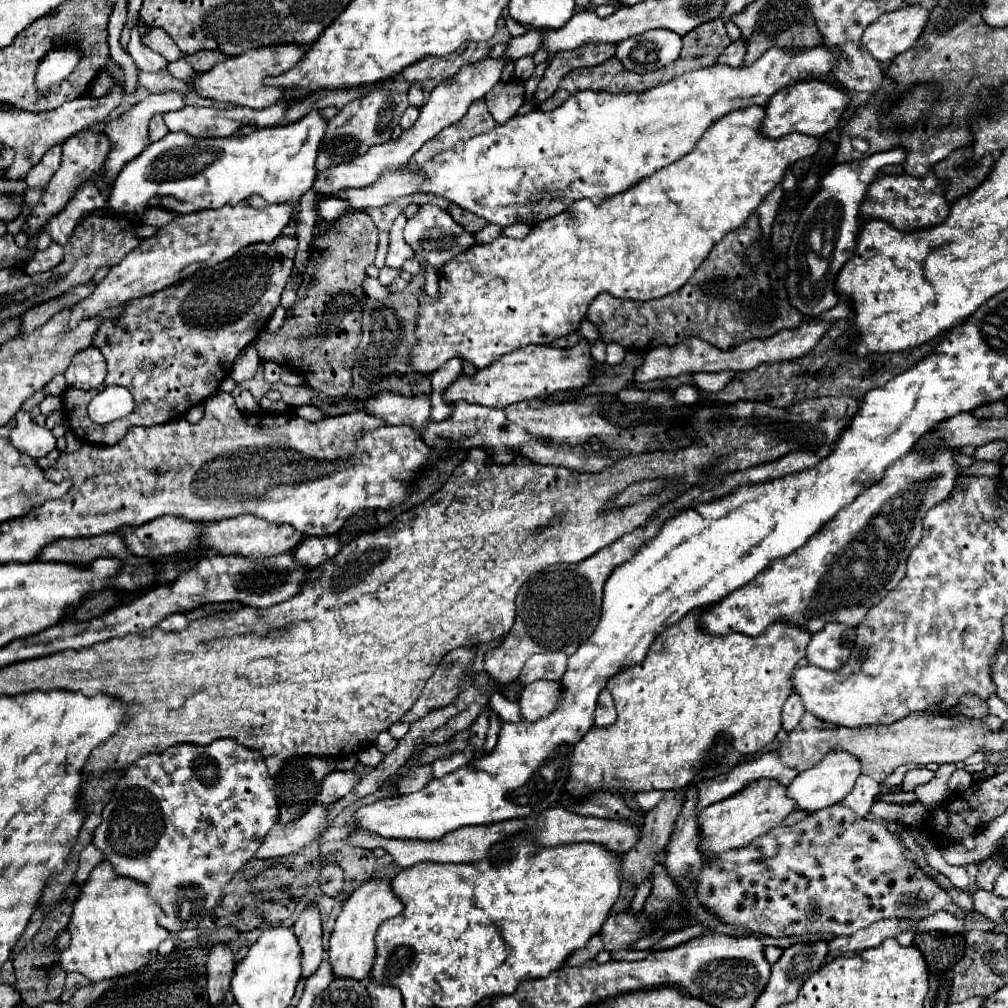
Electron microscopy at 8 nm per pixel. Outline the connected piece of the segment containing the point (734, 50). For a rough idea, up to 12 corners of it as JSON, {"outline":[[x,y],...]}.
{"outline":[[739,38],[721,54],[719,62],[741,66],[747,42]]}

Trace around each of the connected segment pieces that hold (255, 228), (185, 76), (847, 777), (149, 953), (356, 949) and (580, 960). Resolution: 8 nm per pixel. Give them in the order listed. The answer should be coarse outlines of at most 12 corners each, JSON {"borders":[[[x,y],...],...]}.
{"borders":[[[259,196],[177,216],[71,306],[69,326],[165,290],[249,244],[289,206]],[[185,60],[169,62],[167,72],[193,90],[197,72]],[[829,752],[787,786],[797,808],[817,812],[853,790],[859,760]],[[97,864],[59,966],[93,984],[139,970],[169,932],[147,884]],[[389,880],[345,900],[329,940],[335,976],[367,978],[379,926],[401,912]],[[593,936],[587,946],[575,950],[565,960],[569,966],[585,964],[593,960],[603,942]]]}

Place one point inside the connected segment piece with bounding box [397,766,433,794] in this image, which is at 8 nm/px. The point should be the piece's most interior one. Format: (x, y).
(416, 780)

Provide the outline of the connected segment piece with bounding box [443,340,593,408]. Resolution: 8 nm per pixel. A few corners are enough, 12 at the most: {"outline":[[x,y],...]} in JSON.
{"outline":[[587,340],[527,346],[475,376],[447,404],[503,408],[591,382]]}

